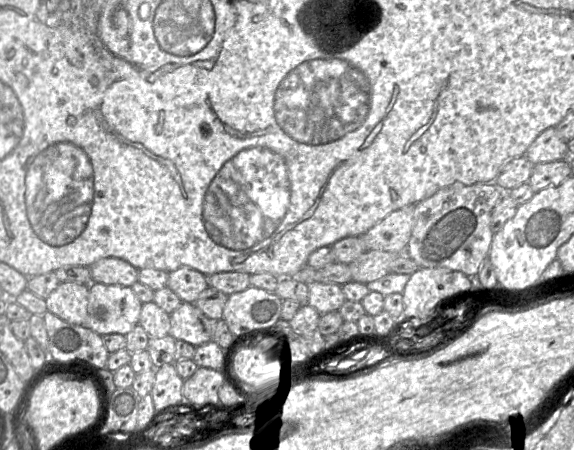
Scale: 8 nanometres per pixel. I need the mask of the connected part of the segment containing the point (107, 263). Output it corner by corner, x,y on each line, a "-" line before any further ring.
108,257
90,267
92,283
132,287
138,281
138,271
125,260

